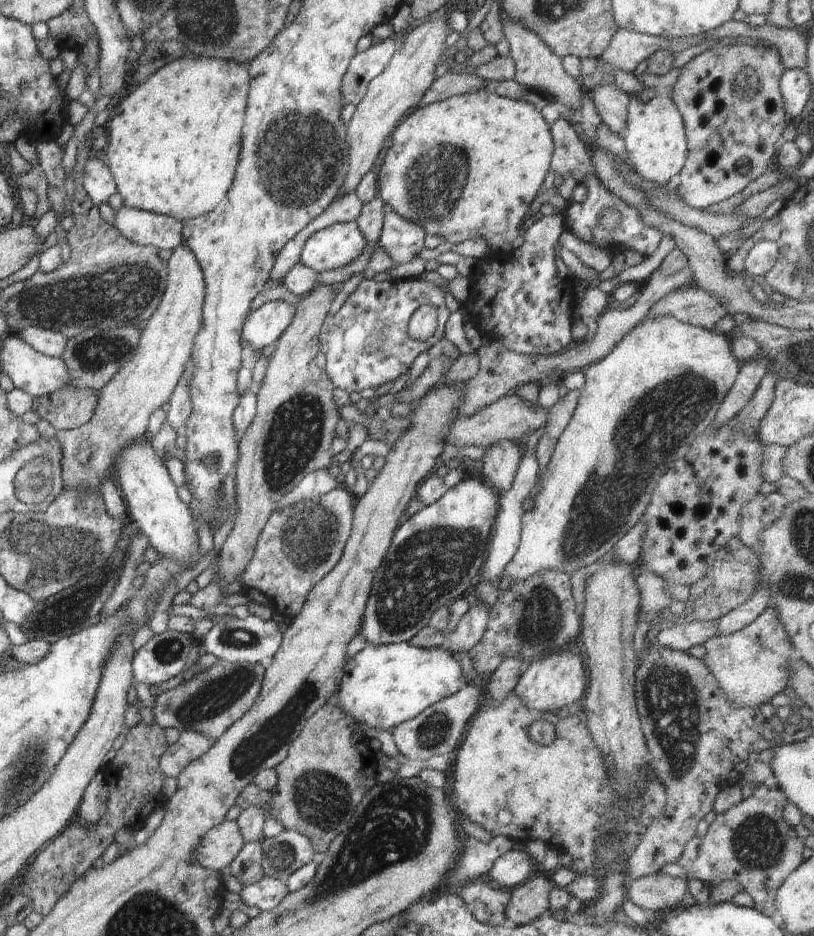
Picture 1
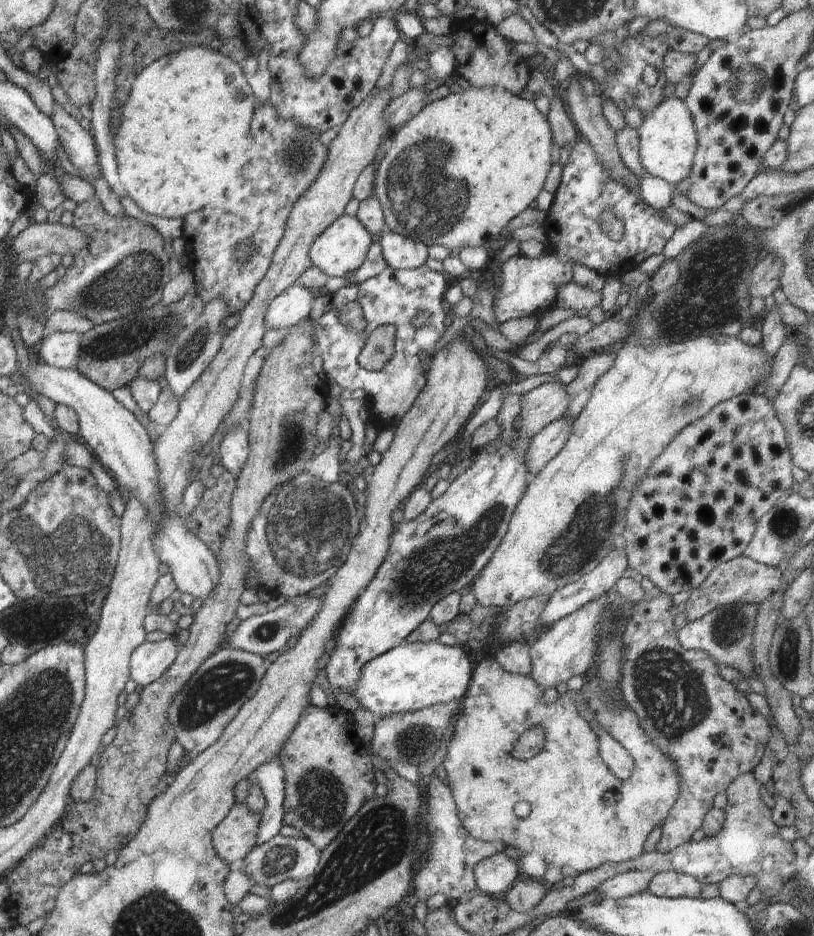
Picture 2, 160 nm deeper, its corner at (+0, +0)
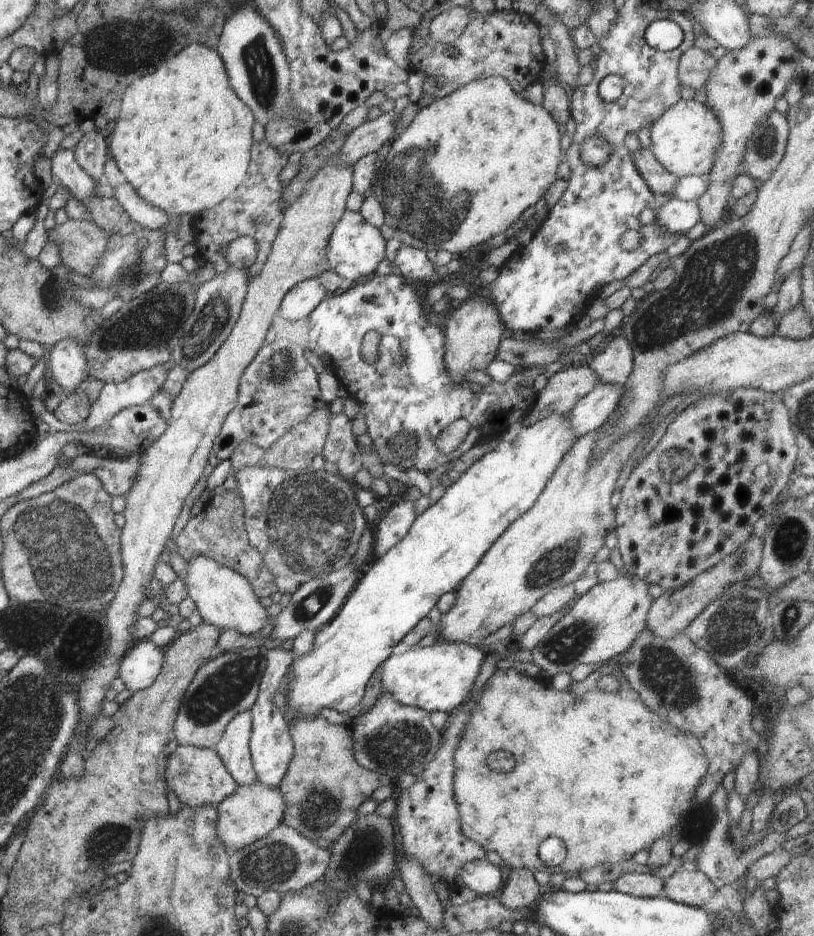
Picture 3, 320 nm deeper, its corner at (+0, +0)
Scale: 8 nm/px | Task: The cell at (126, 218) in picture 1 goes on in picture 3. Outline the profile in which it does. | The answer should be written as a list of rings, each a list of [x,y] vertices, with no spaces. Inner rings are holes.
[[[93,129],[84,133],[78,140],[73,148],[73,153],[77,163],[86,172],[89,172],[90,176],[104,182],[104,167],[109,155],[108,150],[104,137],[100,135],[99,130]]]

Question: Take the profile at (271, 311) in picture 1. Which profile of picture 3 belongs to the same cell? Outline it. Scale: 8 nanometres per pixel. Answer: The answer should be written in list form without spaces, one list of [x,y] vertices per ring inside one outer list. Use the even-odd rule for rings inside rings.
[[[317,278],[303,280],[286,293],[279,311],[289,321],[308,317],[323,301],[326,293],[327,290]]]

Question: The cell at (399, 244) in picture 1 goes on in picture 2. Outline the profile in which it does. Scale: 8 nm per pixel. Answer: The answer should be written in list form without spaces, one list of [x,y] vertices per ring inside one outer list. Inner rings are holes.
[[[386,230],[382,232],[382,240],[379,243],[388,267],[417,269],[426,265],[428,247],[420,241]]]

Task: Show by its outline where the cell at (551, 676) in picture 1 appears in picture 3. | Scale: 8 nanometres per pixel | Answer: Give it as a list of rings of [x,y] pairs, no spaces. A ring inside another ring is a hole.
[[[619,575],[615,580],[596,583],[578,597],[572,609],[557,620],[531,652],[533,663],[541,668],[544,677],[551,679],[567,676],[578,664],[600,664],[620,658],[645,629],[653,603],[649,587],[645,580],[634,575]]]

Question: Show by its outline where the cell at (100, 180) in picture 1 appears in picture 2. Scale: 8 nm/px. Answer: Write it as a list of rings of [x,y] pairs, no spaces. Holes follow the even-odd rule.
[[[54,103],[50,120],[53,122],[64,152],[70,162],[84,172],[84,179],[93,186],[101,175],[95,140],[90,131],[85,130],[72,115],[69,108]]]

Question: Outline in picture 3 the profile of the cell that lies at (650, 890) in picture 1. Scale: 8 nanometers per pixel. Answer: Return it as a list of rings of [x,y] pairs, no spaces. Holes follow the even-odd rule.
[[[682,868],[672,873],[661,890],[665,898],[701,909],[706,909],[717,895],[713,882],[696,868]]]

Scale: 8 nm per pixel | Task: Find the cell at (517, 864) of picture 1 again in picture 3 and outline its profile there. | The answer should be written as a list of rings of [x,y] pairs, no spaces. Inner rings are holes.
[[[487,859],[466,863],[458,876],[464,886],[480,896],[494,894],[503,883],[500,867],[491,864]]]

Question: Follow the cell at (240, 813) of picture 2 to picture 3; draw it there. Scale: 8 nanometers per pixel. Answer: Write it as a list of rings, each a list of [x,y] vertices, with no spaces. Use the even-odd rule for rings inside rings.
[[[260,781],[246,785],[238,785],[236,790],[227,796],[222,802],[217,804],[217,835],[222,841],[222,844],[228,848],[228,850],[236,850],[246,845],[252,844],[257,840],[260,840],[263,836],[270,834],[276,826],[281,823],[286,808],[284,795],[279,791],[279,787],[269,787]]]

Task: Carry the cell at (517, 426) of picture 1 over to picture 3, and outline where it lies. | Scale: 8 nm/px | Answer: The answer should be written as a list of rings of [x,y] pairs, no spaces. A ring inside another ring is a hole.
[[[585,361],[582,364],[576,364],[562,368],[547,380],[547,385],[542,390],[536,392],[533,408],[541,411],[543,408],[552,409],[553,413],[562,414],[571,411],[578,401],[586,396],[599,382],[598,373],[592,370],[592,367]]]

